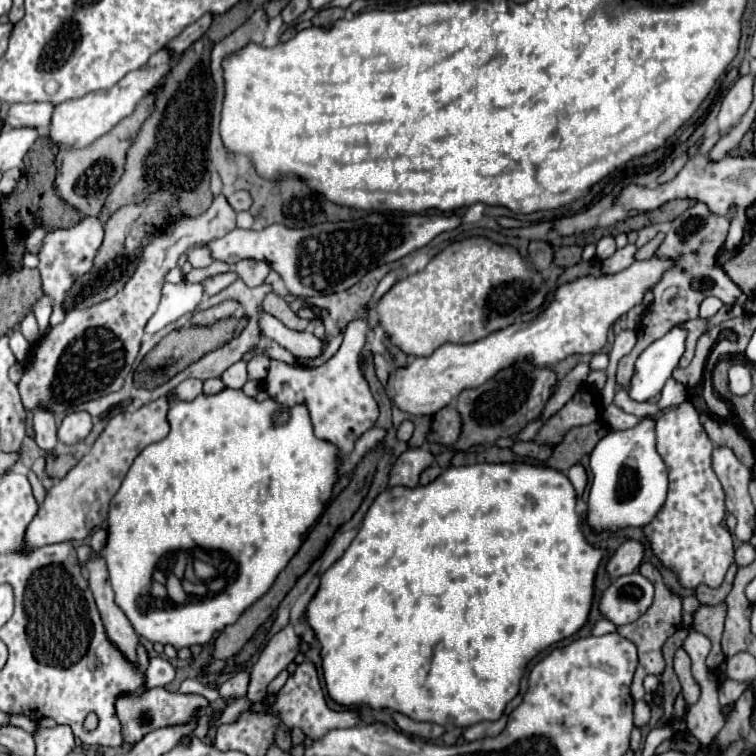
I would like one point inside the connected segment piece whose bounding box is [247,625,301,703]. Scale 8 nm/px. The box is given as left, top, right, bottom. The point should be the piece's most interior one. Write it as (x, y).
(281, 650)

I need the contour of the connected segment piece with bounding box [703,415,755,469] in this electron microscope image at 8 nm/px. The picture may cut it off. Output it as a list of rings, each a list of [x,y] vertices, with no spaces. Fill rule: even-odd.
[[[703,415],[703,427],[705,427],[705,431],[709,433],[713,445],[731,447],[731,449],[735,451],[737,459],[739,459],[745,467],[753,469],[753,465],[755,465],[753,449],[751,449],[749,441],[741,435],[741,431],[739,431],[735,425],[727,425],[727,423],[723,423],[723,421],[717,421],[717,419],[713,419],[713,417]]]

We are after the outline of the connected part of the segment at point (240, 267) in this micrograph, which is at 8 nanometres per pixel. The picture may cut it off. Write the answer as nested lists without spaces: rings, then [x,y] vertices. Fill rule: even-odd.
[[[241,259],[239,263],[233,265],[233,269],[247,283],[247,287],[259,287],[265,281],[267,273],[271,271],[271,267],[265,261],[255,259]]]

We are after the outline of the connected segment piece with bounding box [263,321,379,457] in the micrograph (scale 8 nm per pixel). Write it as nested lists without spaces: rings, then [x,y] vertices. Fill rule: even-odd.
[[[365,321],[349,323],[339,351],[321,367],[293,367],[283,361],[271,361],[269,373],[263,379],[263,389],[267,391],[269,399],[277,403],[277,411],[273,415],[275,425],[287,423],[289,409],[303,403],[309,409],[315,435],[333,443],[339,451],[339,457],[345,457],[355,449],[355,441],[379,419],[379,407],[359,369],[359,353],[365,345],[365,331]]]

